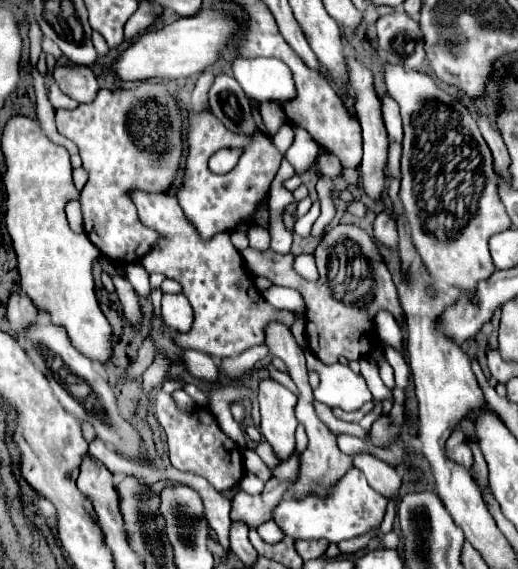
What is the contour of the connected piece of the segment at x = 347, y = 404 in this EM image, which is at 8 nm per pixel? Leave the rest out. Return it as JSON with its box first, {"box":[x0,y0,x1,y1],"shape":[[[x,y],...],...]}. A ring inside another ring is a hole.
{"box":[305,353,371,411],"shape":[[[305,353],[307,367],[315,369],[321,377],[321,383],[317,389],[313,389],[315,399],[329,405],[329,407],[341,407],[345,411],[355,411],[363,403],[371,401],[371,391],[367,389],[367,383],[361,375],[355,373],[347,365],[339,362],[333,365],[325,365],[313,353]]]}

